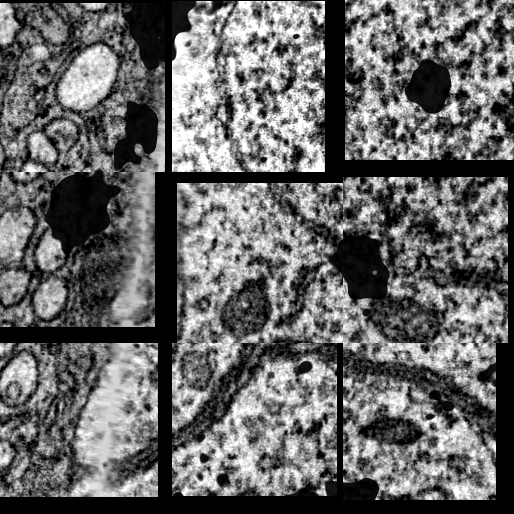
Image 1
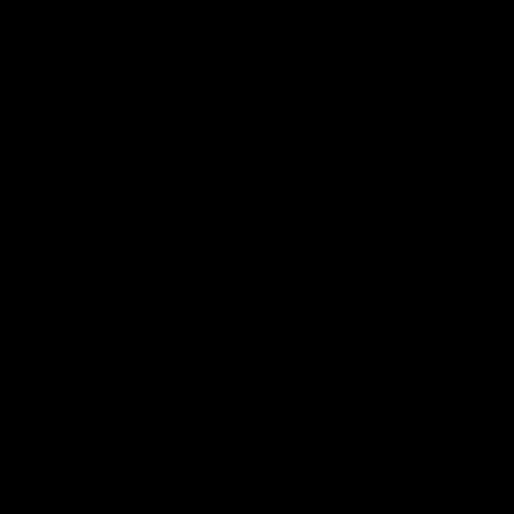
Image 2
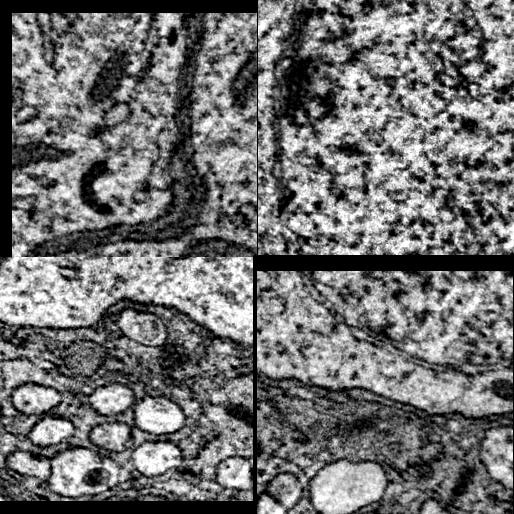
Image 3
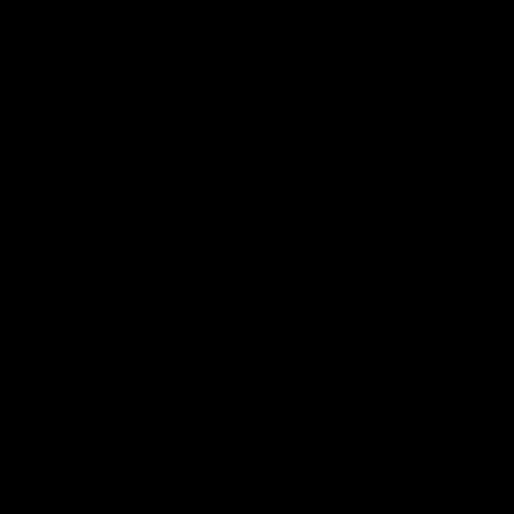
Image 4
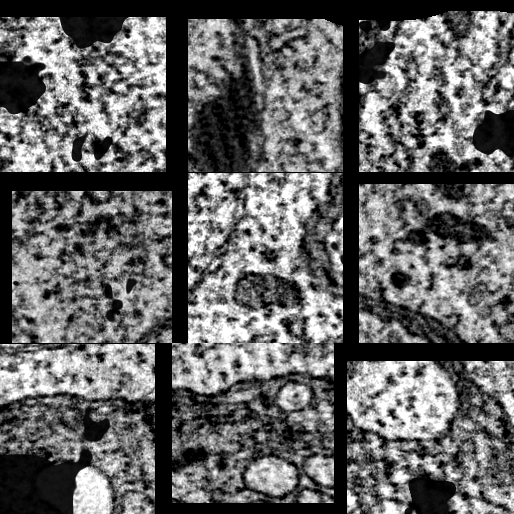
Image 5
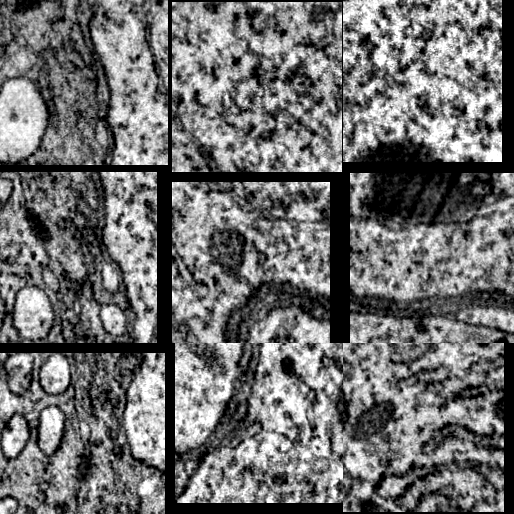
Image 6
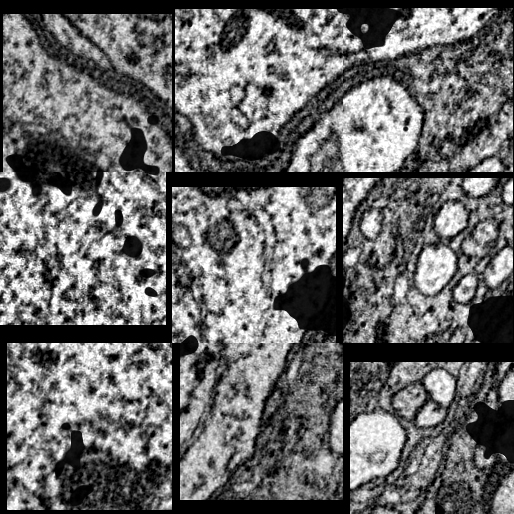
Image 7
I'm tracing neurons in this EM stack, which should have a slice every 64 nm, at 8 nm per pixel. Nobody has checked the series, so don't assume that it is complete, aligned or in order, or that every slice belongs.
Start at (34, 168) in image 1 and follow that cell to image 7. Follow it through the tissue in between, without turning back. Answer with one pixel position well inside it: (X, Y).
(442, 386)

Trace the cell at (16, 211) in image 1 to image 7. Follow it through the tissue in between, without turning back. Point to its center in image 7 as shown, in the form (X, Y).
(463, 292)

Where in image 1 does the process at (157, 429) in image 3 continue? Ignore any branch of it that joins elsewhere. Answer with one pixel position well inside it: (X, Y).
(53, 248)

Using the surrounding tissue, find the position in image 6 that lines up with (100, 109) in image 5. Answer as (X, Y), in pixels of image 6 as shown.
(405, 73)

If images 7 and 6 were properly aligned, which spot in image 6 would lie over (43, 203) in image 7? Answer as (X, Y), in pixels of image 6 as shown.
(376, 127)

